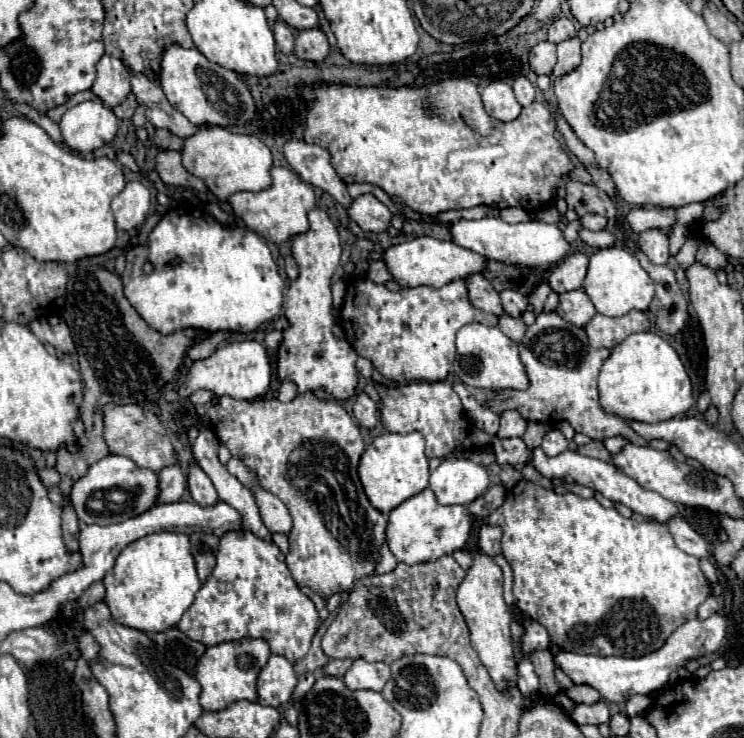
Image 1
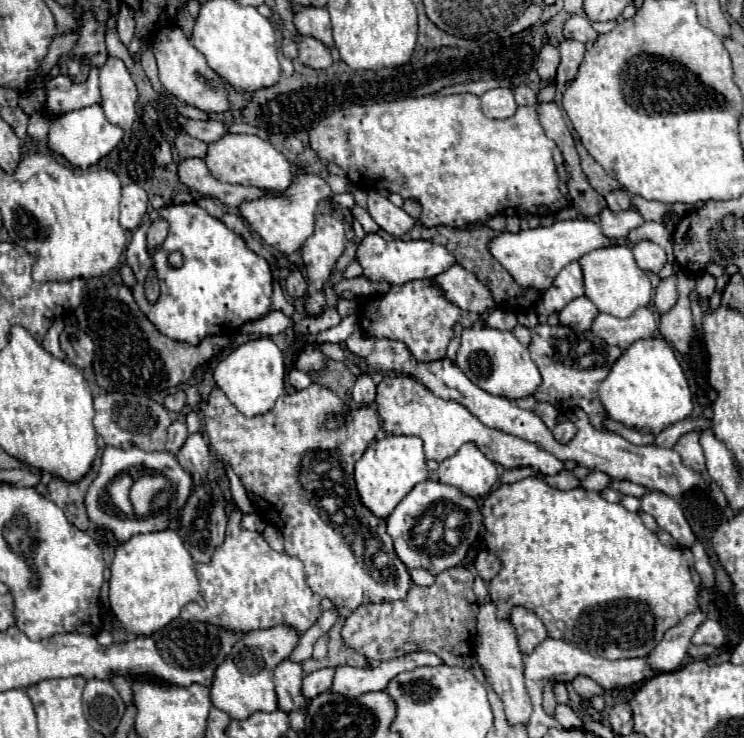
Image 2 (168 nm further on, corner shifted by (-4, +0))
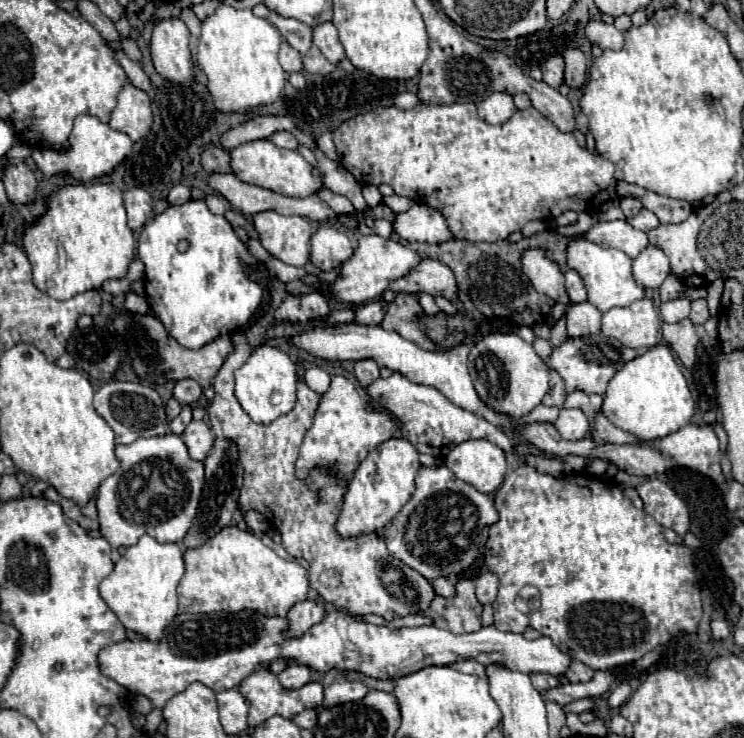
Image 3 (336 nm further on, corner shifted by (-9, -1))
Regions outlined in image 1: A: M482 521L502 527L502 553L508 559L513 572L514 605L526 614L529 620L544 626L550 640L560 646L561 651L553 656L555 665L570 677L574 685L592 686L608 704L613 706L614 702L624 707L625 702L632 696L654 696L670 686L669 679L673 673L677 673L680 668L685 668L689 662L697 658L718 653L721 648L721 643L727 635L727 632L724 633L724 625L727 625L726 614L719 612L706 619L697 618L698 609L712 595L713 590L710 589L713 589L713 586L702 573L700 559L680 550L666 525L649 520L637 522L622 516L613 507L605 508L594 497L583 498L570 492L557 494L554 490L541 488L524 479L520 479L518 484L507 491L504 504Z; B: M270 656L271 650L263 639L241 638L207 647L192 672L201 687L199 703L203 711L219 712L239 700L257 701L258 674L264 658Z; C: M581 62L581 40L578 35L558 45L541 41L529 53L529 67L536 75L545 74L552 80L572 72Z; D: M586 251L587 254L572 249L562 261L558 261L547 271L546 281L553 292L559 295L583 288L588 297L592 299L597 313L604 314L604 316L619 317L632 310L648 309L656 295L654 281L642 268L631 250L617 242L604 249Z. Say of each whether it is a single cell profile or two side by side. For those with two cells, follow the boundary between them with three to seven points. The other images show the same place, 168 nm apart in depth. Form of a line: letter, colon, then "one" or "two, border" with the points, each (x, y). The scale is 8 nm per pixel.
A: two, border (696, 617), (682, 623), (660, 647), (640, 657), (605, 656), (561, 650)
B: one
C: two, border (557, 45), (556, 61), (551, 72), (552, 76)
D: two, border (590, 252), (586, 270), (581, 287)

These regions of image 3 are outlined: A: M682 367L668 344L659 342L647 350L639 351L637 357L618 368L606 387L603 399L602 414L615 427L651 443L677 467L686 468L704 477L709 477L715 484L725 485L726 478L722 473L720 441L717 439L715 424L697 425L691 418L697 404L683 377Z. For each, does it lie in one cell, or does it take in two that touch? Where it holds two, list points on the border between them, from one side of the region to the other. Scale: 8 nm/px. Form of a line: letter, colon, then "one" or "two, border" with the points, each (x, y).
A: two, border (690, 422), (670, 433), (650, 442)

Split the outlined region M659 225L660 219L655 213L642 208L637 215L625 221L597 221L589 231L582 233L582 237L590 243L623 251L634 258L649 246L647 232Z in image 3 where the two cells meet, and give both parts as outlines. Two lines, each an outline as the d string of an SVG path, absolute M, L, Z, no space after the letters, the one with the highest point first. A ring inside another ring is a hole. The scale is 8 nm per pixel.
M642 208L637 215L629 217L626 220L631 227L644 232L649 232L660 225L660 219L656 217L655 213L644 208Z
M627 220L603 223L597 221L589 231L582 233L582 237L601 247L623 251L631 258L637 257L645 247L649 246L647 232L631 227Z

